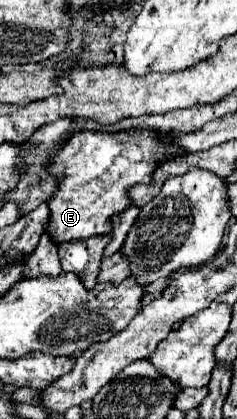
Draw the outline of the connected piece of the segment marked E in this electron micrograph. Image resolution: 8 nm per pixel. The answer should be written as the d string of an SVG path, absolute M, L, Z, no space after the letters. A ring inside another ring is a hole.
M119 131L119 133L75 133L57 151L49 165L49 175L59 177L57 193L47 201L49 223L45 233L53 243L69 239L87 239L111 233L111 215L131 205L127 189L137 183L149 183L157 163L177 151L171 141L161 141L153 131Z

